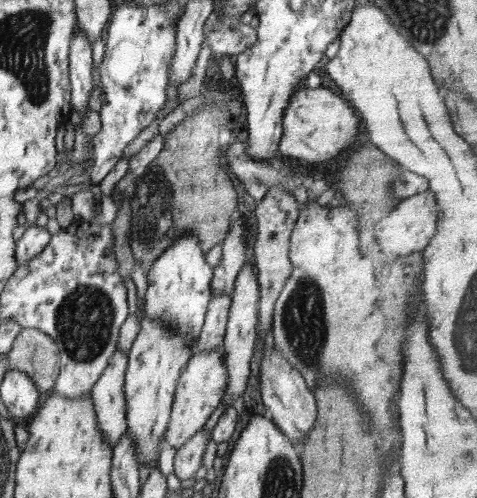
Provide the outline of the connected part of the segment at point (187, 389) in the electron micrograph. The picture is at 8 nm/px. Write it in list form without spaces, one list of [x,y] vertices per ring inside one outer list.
[[[217,349],[214,353],[194,354],[182,370],[175,396],[171,407],[171,418],[167,426],[166,444],[174,446],[176,451],[182,448],[198,430],[209,420],[212,413],[221,403],[226,392],[227,375],[223,364],[223,350]]]

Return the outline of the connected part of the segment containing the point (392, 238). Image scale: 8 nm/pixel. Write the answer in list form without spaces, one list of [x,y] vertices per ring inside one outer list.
[[[428,190],[402,199],[392,212],[388,212],[376,226],[376,240],[382,251],[392,254],[408,254],[423,251],[437,231],[438,205],[436,193]]]

